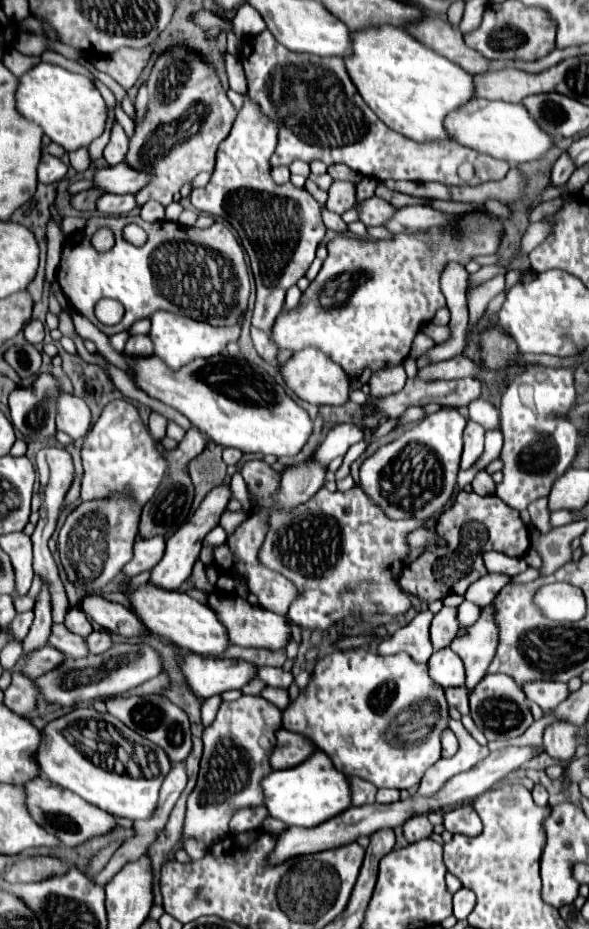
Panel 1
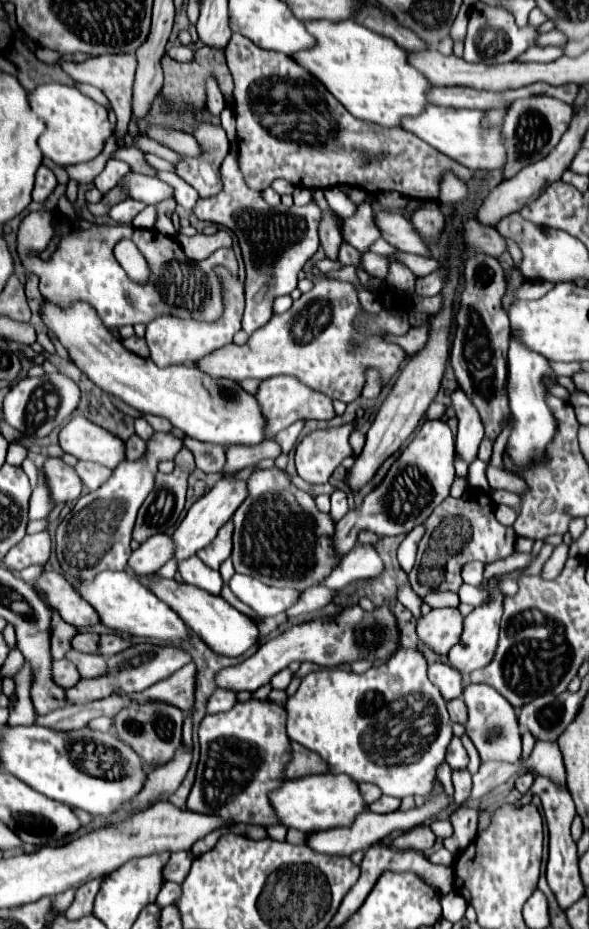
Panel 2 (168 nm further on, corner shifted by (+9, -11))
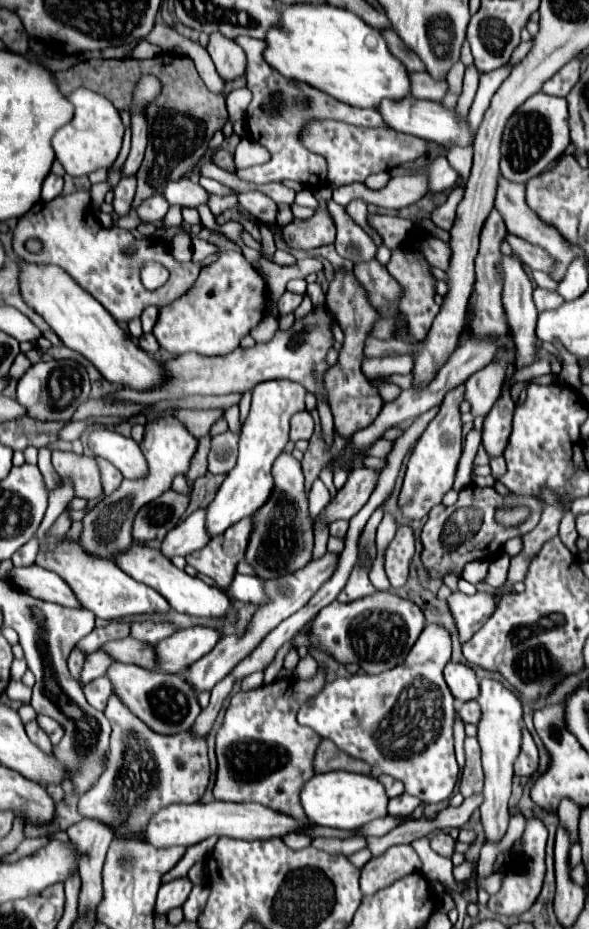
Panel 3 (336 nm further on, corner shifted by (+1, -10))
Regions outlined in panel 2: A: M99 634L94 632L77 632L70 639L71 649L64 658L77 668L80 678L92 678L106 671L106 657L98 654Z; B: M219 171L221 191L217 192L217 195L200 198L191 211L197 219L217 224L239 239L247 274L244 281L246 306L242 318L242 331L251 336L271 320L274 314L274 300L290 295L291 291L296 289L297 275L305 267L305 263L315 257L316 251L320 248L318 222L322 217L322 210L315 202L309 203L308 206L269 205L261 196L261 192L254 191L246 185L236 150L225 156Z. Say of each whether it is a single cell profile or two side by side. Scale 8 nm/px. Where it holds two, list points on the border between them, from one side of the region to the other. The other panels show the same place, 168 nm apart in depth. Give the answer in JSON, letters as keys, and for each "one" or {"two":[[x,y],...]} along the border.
{"A":{"two":[[71,648],[80,652],[97,652]]},"B":"one"}

